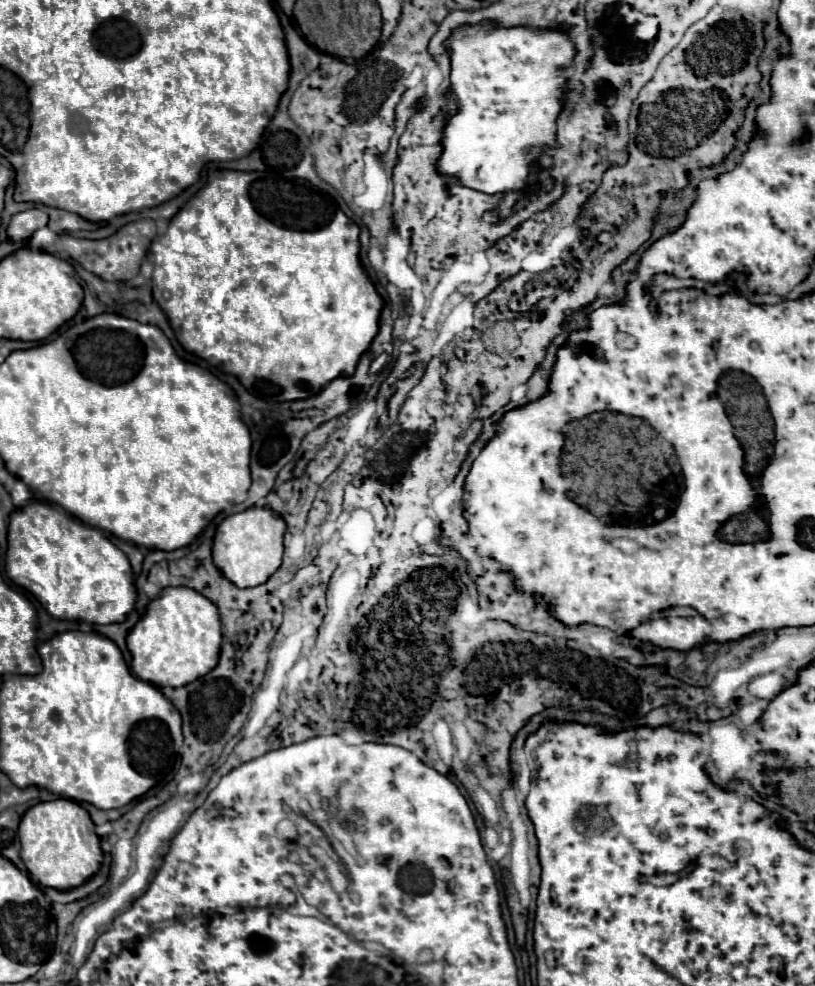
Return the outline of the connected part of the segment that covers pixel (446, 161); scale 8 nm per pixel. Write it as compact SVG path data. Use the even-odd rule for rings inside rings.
M485 22L485 24L479 24L479 26L461 26L459 30L453 32L453 36L445 42L445 46L449 46L449 50L451 50L451 92L459 98L461 108L443 128L443 140L441 142L445 146L445 150L441 154L441 160L437 162L439 170L443 174L457 176L459 184L463 184L467 188L473 188L473 190L479 190L479 192L487 192L487 194L507 192L511 188L523 188L523 186L527 186L531 182L541 182L543 188L551 188L553 178L551 176L543 178L543 170L533 168L531 164L539 158L539 154L545 148L555 146L555 120L557 120L557 114L561 112L561 96L565 92L565 78L561 76L559 68L565 68L571 62L571 58L575 56L575 46L569 40L569 36L565 36L565 32L561 32L561 30L549 30L549 32L533 32L531 28L503 30L503 28L495 28L493 24Z

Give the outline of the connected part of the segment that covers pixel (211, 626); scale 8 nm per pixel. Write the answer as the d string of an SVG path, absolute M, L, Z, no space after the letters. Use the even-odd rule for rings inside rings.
M165 588L163 596L153 600L145 612L145 616L135 624L131 634L127 636L127 648L131 652L131 668L133 672L147 682L157 684L159 688L165 686L185 686L207 672L211 672L219 662L219 650L221 650L221 622L217 606L201 596L199 592L193 592L191 588Z

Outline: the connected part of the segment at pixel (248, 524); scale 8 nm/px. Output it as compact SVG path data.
M249 508L245 512L225 518L215 532L213 562L221 574L237 588L251 588L265 584L267 578L281 566L283 534L287 526L283 518L271 508Z

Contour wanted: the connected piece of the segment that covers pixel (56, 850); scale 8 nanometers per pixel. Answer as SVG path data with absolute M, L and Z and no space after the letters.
M57 798L31 806L18 828L21 838L21 860L39 884L55 890L73 890L95 876L103 862L99 836L89 814L73 800Z

